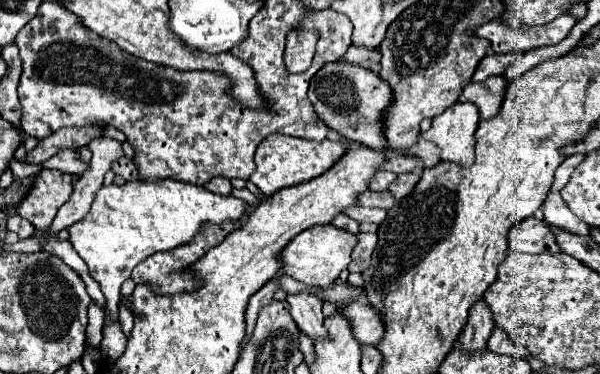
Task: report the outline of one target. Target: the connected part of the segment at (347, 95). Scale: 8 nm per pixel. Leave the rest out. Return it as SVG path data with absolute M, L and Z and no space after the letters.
M349 62L327 64L313 76L309 100L315 106L317 116L343 138L365 144L373 150L385 150L385 128L381 128L381 116L385 116L389 104L393 102L393 90L369 68Z

